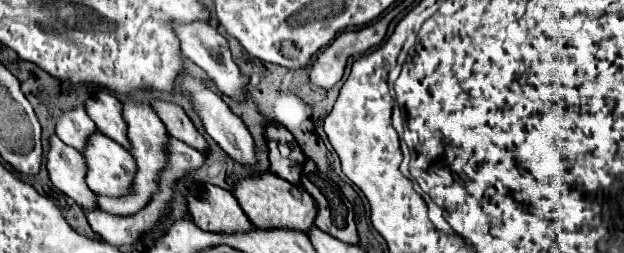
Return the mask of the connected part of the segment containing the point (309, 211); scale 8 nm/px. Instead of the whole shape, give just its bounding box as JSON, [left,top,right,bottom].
[232,172,316,232]

